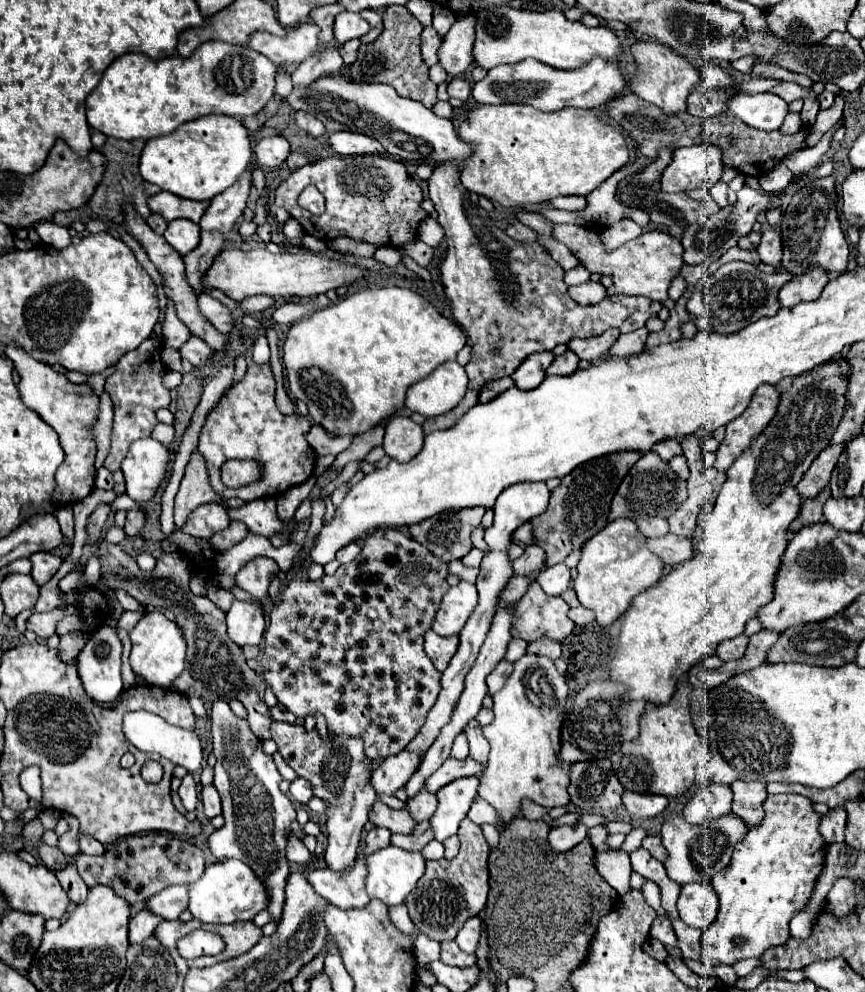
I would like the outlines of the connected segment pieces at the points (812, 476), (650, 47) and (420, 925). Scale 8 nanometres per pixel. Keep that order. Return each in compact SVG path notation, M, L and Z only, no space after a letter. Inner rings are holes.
M839 444L839 446L829 446L819 454L819 458L811 464L809 472L805 474L805 478L797 484L797 492L801 494L803 500L815 498L829 484L831 472L843 450L845 450L845 444Z
M635 42L631 46L631 56L635 60L635 74L629 84L631 92L635 92L645 102L665 110L665 114L683 112L689 92L699 82L699 72L695 70L695 66L659 42Z
M465 818L459 826L457 836L461 840L459 854L451 860L441 858L435 862L427 862L425 874L419 878L415 890L411 890L411 894L405 898L405 906L417 930L437 942L453 940L465 920L477 916L485 908L489 894L489 846L481 828Z

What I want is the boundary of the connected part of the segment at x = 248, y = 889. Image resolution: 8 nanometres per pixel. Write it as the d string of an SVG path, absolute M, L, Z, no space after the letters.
M223 860L223 862L215 862L209 864L203 872L203 876L195 882L189 884L189 912L201 920L201 922L213 922L213 924L231 924L237 920L253 920L253 916L261 910L267 908L267 890L263 890L263 884L257 884L259 878L255 878L255 872L239 862L239 860Z

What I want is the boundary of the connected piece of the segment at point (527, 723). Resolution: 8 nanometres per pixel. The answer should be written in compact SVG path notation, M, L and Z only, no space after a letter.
M525 654L521 656L515 664L513 674L509 676L507 684L493 694L493 712L495 720L483 728L489 744L491 744L491 754L485 772L481 774L481 784L479 784L479 796L487 800L499 820L495 826L499 830L505 830L513 818L521 814L521 802L531 800L535 804L541 804L545 808L555 808L555 806L567 806L569 804L569 768L571 764L559 762L559 750L561 750L561 724L565 718L565 700L567 700L567 682L565 676L555 670L555 664L545 658L545 656L531 656Z

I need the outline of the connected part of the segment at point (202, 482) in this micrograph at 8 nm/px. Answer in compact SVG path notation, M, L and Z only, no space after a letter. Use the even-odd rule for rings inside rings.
M195 448L187 462L179 492L175 496L175 526L181 528L193 508L207 504L207 502L223 502L209 484L209 474L205 466L205 458Z

